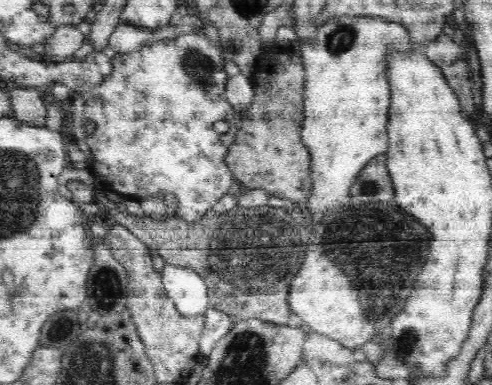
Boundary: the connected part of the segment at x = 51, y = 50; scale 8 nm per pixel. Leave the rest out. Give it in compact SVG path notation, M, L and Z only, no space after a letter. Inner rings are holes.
M61 24L53 32L49 42L43 44L44 54L42 54L41 60L44 58L51 63L71 61L74 59L73 54L81 48L83 40L85 40L85 36L81 34L77 26Z

